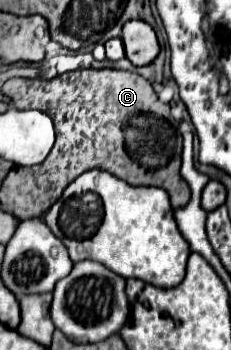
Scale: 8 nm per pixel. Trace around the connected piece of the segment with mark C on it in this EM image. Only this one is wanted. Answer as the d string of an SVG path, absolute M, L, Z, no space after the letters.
M113 68L75 70L73 78L89 78L89 82L97 86L97 98L105 102L105 110L117 118L117 126L121 126L121 142L125 142L125 154L121 154L121 174L125 174L125 180L129 184L155 184L165 188L173 208L189 202L189 184L179 174L183 136L177 130L177 122L171 118L169 104L163 104L157 98L151 82L135 72Z

